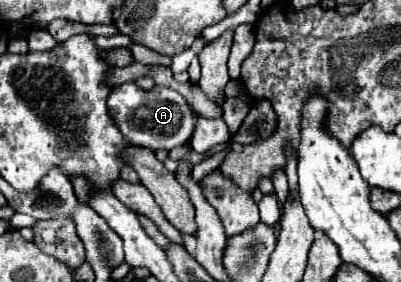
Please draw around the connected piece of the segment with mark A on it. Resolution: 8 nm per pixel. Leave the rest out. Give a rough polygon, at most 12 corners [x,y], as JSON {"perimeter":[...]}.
{"perimeter":[[121,84],[107,104],[125,140],[153,152],[191,136],[179,92]]}

